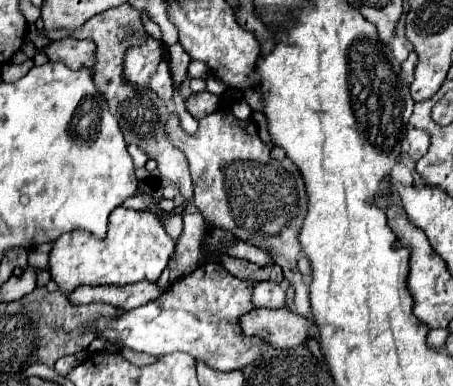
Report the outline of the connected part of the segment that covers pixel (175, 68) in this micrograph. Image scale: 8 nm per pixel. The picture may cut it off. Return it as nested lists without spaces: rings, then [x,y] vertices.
[[[175,43],[168,47],[169,68],[173,78],[174,87],[179,87],[188,76],[188,65],[192,61],[191,57],[185,52],[180,43]]]

